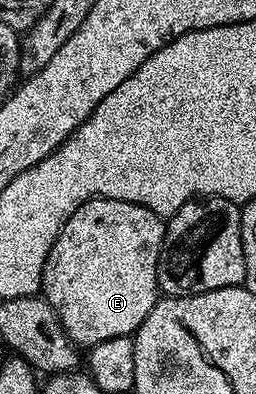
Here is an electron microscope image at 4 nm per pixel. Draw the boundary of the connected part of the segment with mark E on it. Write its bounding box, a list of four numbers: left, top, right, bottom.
[41,197,166,347]

